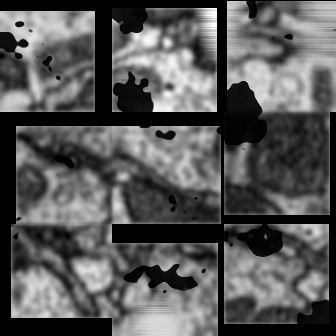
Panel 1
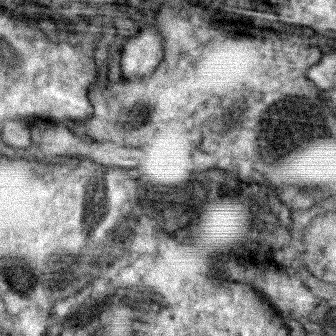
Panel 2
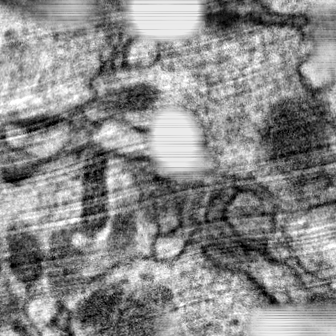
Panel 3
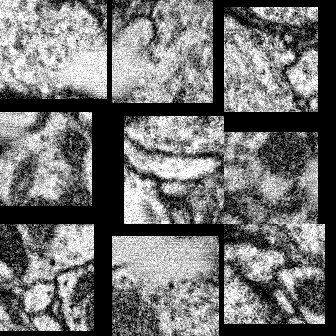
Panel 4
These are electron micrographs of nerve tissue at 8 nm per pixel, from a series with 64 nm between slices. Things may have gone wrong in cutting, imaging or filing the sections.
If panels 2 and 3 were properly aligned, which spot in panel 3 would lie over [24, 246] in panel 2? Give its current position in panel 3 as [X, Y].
[31, 235]

